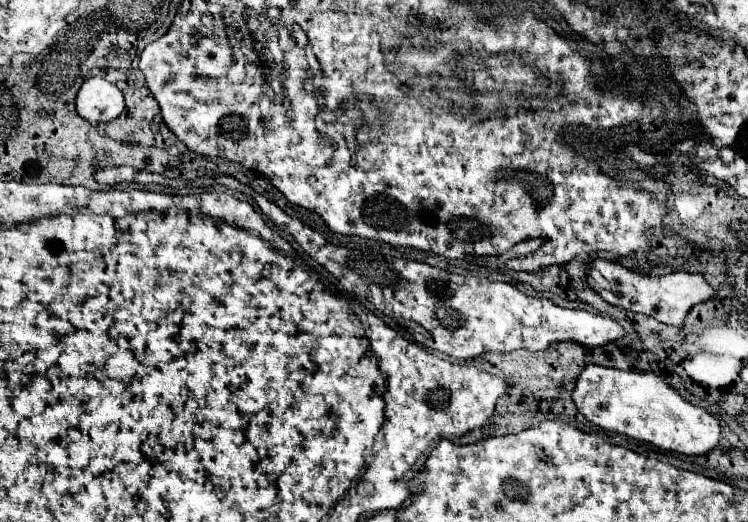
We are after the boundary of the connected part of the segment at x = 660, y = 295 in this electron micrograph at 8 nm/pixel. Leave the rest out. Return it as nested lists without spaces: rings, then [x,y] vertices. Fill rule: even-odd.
[[[599,259],[599,271],[607,279],[607,287],[597,285],[593,279],[589,279],[589,287],[599,293],[607,303],[633,311],[633,313],[643,313],[649,317],[655,317],[661,323],[667,325],[683,325],[685,315],[689,309],[701,301],[707,301],[713,297],[711,285],[703,279],[699,273],[669,273],[663,277],[653,277],[653,275],[643,275],[637,271],[631,271],[615,261],[603,261]]]

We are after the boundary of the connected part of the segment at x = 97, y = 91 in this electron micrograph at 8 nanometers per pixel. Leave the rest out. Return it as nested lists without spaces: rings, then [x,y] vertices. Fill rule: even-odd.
[[[103,77],[85,79],[75,97],[77,113],[91,125],[109,123],[125,109],[123,93]]]

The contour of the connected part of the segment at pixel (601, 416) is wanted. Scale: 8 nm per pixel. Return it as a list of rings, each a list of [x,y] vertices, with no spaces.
[[[587,363],[579,373],[573,401],[591,423],[629,435],[637,441],[653,443],[661,449],[685,453],[685,455],[705,455],[717,447],[721,439],[719,421],[707,413],[707,409],[685,401],[663,377],[647,371],[621,371],[613,367]]]

